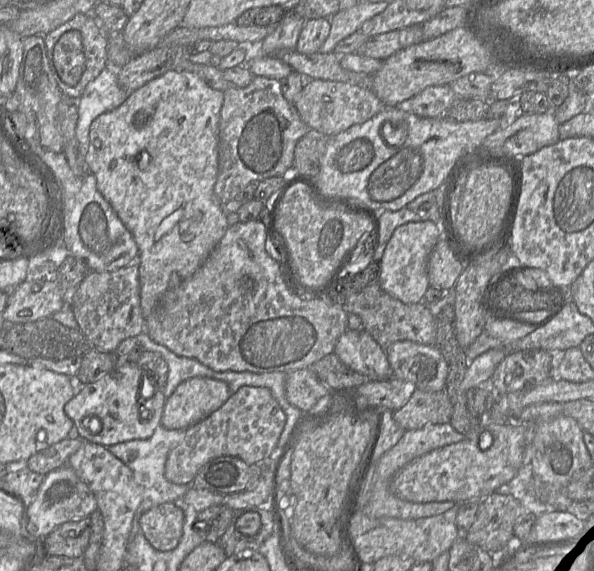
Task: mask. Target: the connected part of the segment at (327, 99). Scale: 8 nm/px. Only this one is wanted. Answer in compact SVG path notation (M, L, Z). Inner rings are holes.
M322 79L304 81L304 87L293 105L310 129L326 136L334 136L352 125L364 123L385 107L368 87Z

